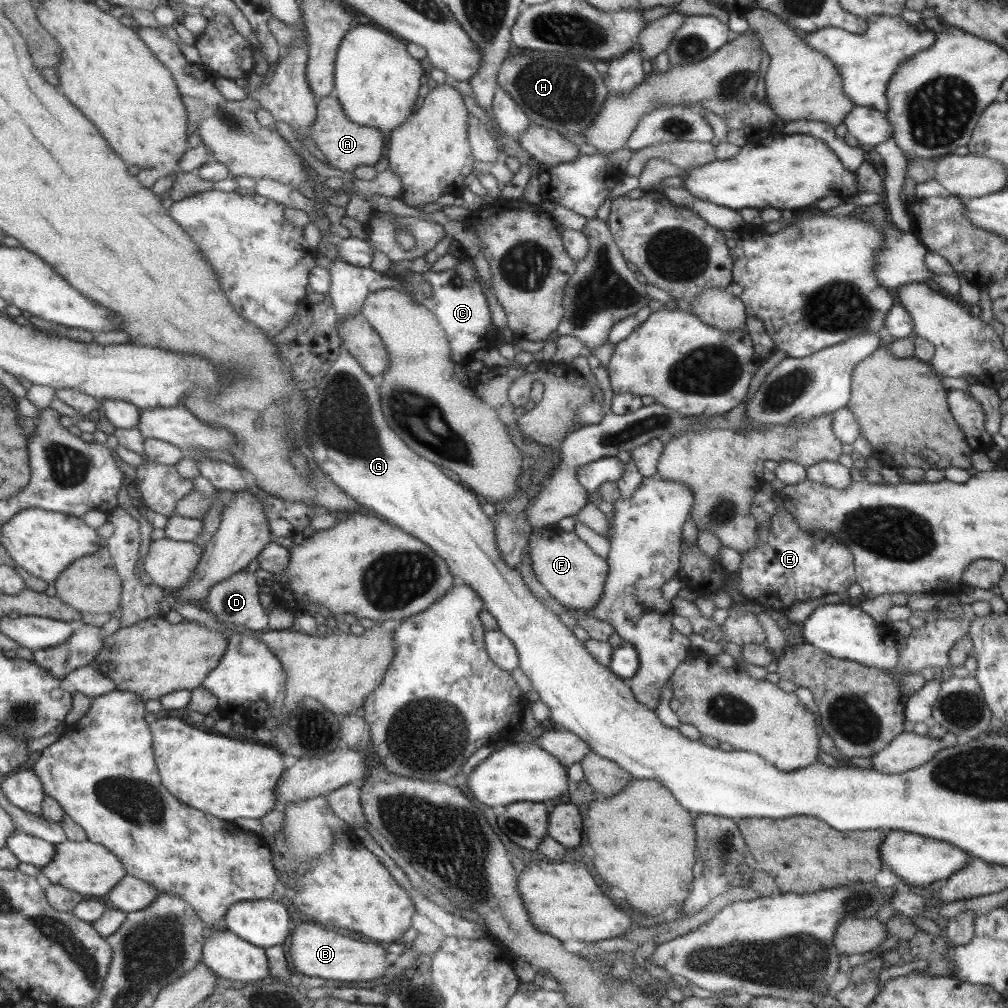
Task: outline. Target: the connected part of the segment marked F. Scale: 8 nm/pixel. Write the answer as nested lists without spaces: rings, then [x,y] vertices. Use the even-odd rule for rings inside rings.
[[[557,524],[533,530],[529,533],[525,551],[536,579],[559,604],[569,609],[586,611],[599,600],[608,564],[573,531],[565,532]]]

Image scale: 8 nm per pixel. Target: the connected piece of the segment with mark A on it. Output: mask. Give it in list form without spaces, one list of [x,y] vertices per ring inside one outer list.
[[[333,93],[316,102],[316,117],[308,130],[308,138],[313,140],[329,162],[329,166],[345,172],[352,172],[354,168],[361,165],[374,166],[381,158],[383,144],[385,144],[381,130],[351,122],[344,115],[338,98]]]

